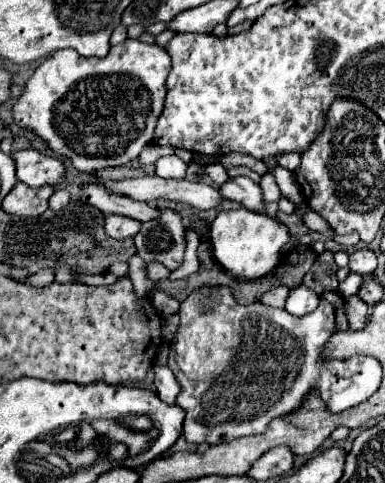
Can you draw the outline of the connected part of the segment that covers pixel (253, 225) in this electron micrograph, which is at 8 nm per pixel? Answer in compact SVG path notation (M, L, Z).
M247 208L221 210L211 222L211 246L215 260L237 278L261 278L269 274L281 256L281 248L289 242L289 230L277 220L265 214L251 212Z

